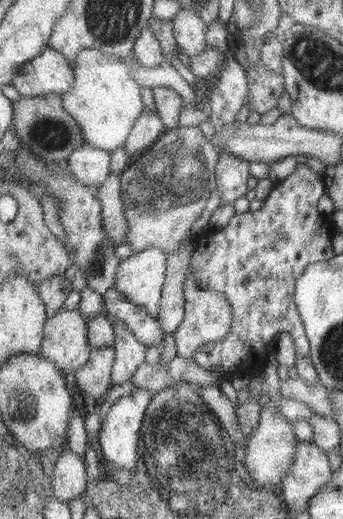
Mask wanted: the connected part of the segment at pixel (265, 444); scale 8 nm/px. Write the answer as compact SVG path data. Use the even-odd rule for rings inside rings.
M274 354L269 355L267 361L263 363L262 377L265 379L265 393L267 393L270 401L262 409L259 425L249 436L249 445L244 448L245 460L243 466L247 469L251 480L253 479L261 487L265 487L265 490L277 489L281 481L285 480L287 473L295 463L295 453L298 452L298 445L302 442L295 435L295 427L293 427L292 421L289 421L289 418L285 418L285 415L281 414L282 400L285 398L279 389L282 380L277 375L279 361L277 361Z

